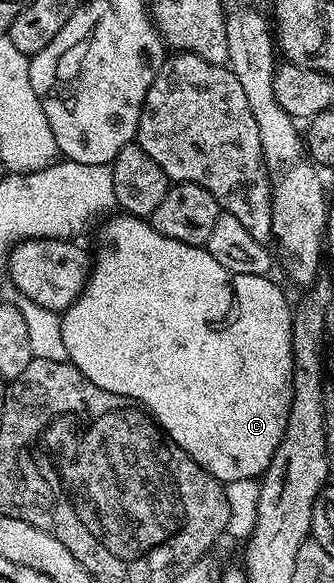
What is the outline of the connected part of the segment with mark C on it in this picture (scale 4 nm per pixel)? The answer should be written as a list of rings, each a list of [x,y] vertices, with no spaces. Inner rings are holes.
[[[120,212],[115,216],[109,217],[105,222],[108,223],[105,224],[104,231],[100,234],[100,251],[94,254],[94,265],[91,267],[91,274],[88,277],[88,282],[85,284],[84,290],[77,296],[76,302],[67,310],[63,311],[60,320],[62,324],[62,340],[66,340],[68,361],[71,362],[73,366],[80,369],[90,381],[94,384],[98,384],[98,388],[106,388],[106,392],[114,392],[123,398],[130,398],[133,402],[143,407],[143,409],[155,419],[161,431],[163,431],[171,441],[175,442],[176,445],[182,447],[182,449],[204,469],[206,474],[214,476],[217,480],[225,484],[232,481],[246,480],[247,478],[259,479],[267,472],[270,460],[274,460],[274,452],[278,448],[278,444],[286,432],[288,413],[290,412],[290,404],[292,403],[292,306],[290,302],[284,299],[283,292],[271,282],[273,280],[271,277],[232,274],[226,268],[222,268],[222,264],[218,264],[218,260],[214,260],[214,256],[210,256],[210,252],[205,247],[182,244],[182,240],[172,240],[170,236],[162,236],[153,228],[151,221],[136,218],[133,214]]]

